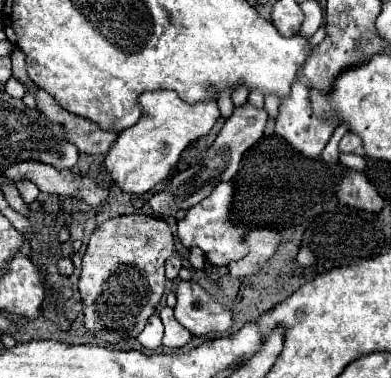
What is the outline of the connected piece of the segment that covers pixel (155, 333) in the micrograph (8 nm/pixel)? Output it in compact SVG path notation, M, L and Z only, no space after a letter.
M154 313L146 327L142 329L142 333L136 337L138 343L142 343L146 349L158 349L162 345L162 321L158 317L158 313Z

